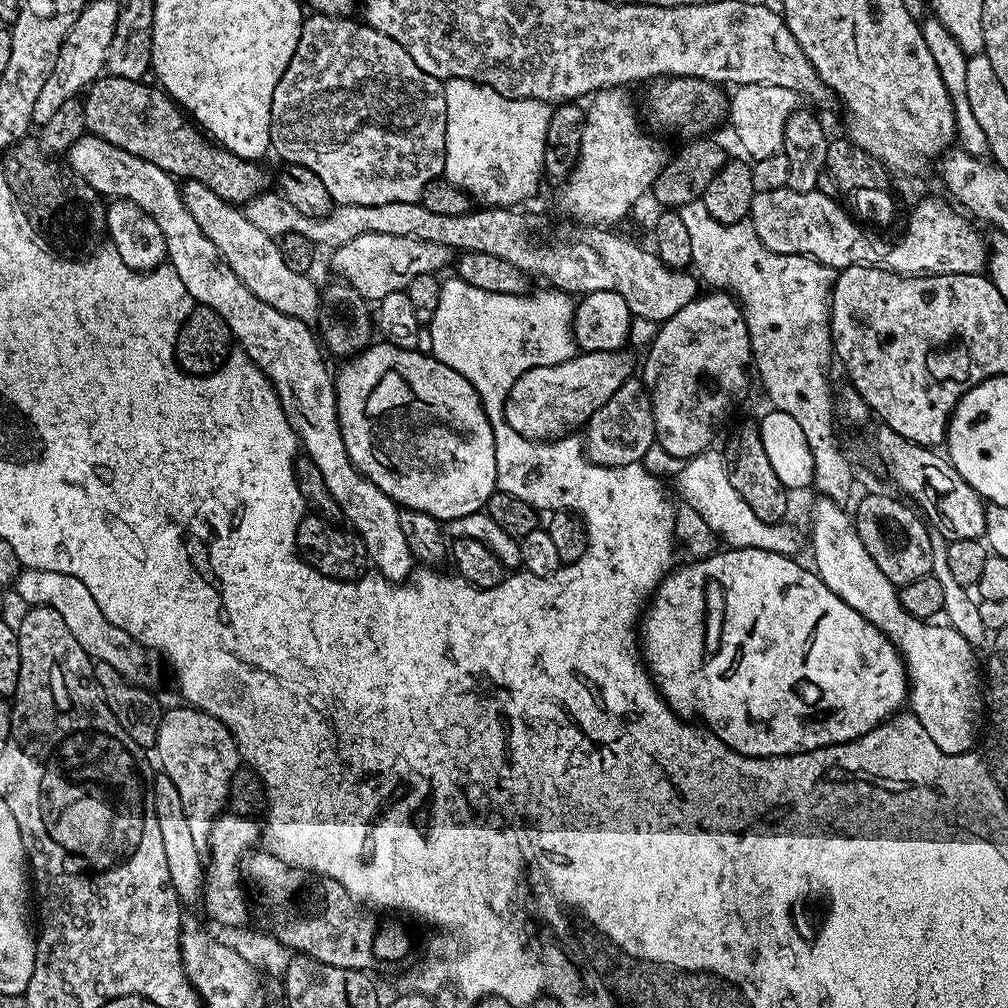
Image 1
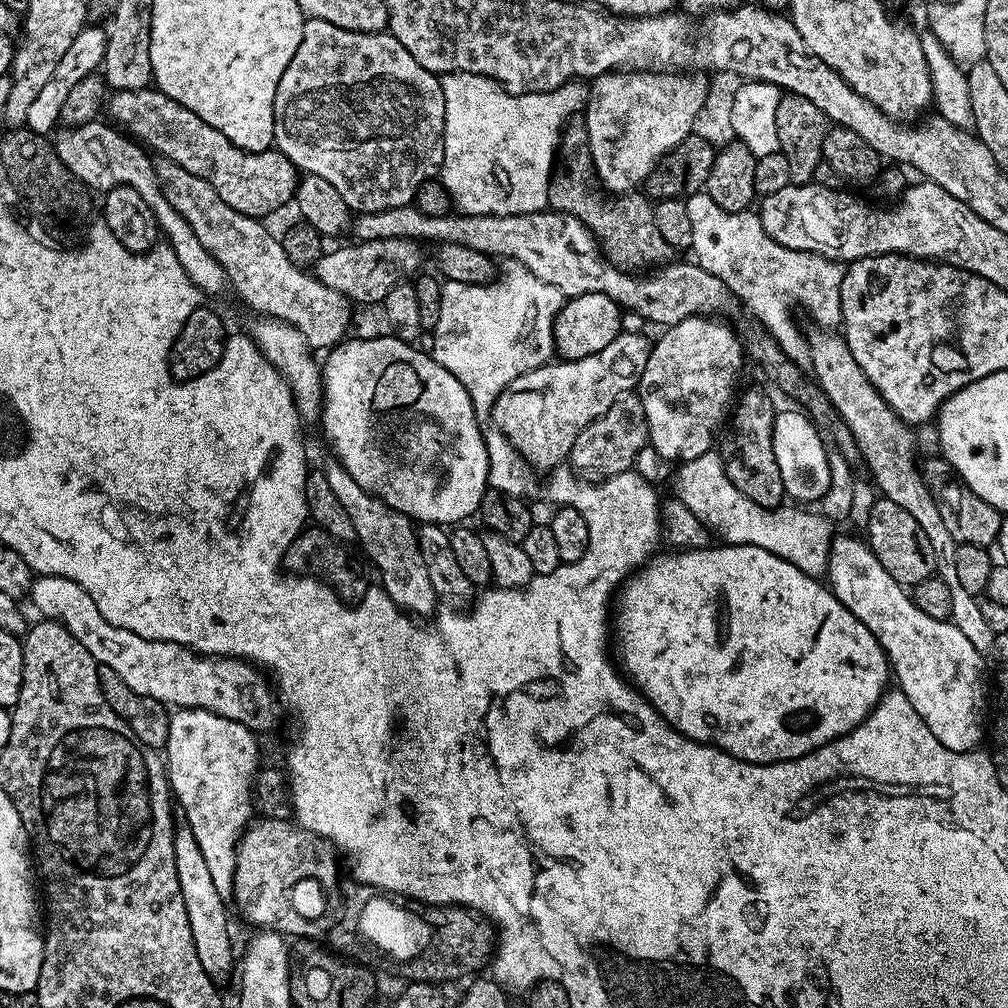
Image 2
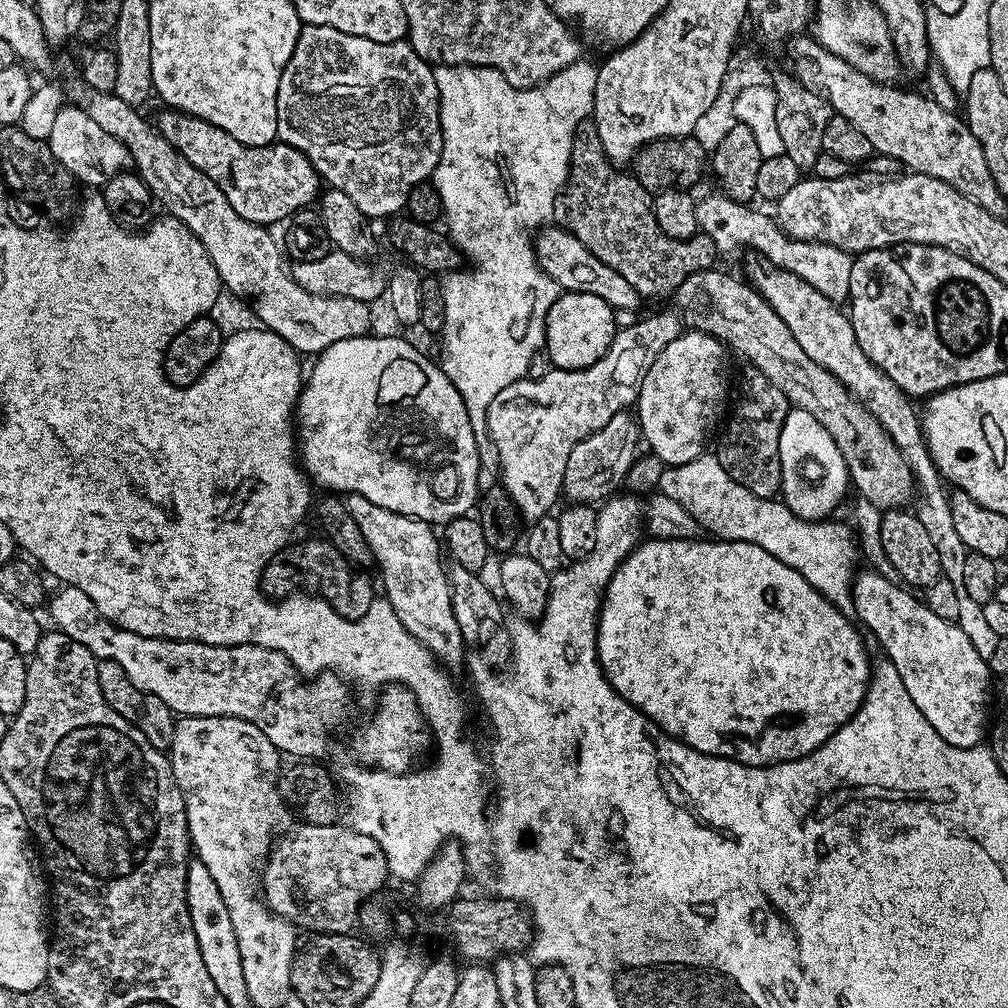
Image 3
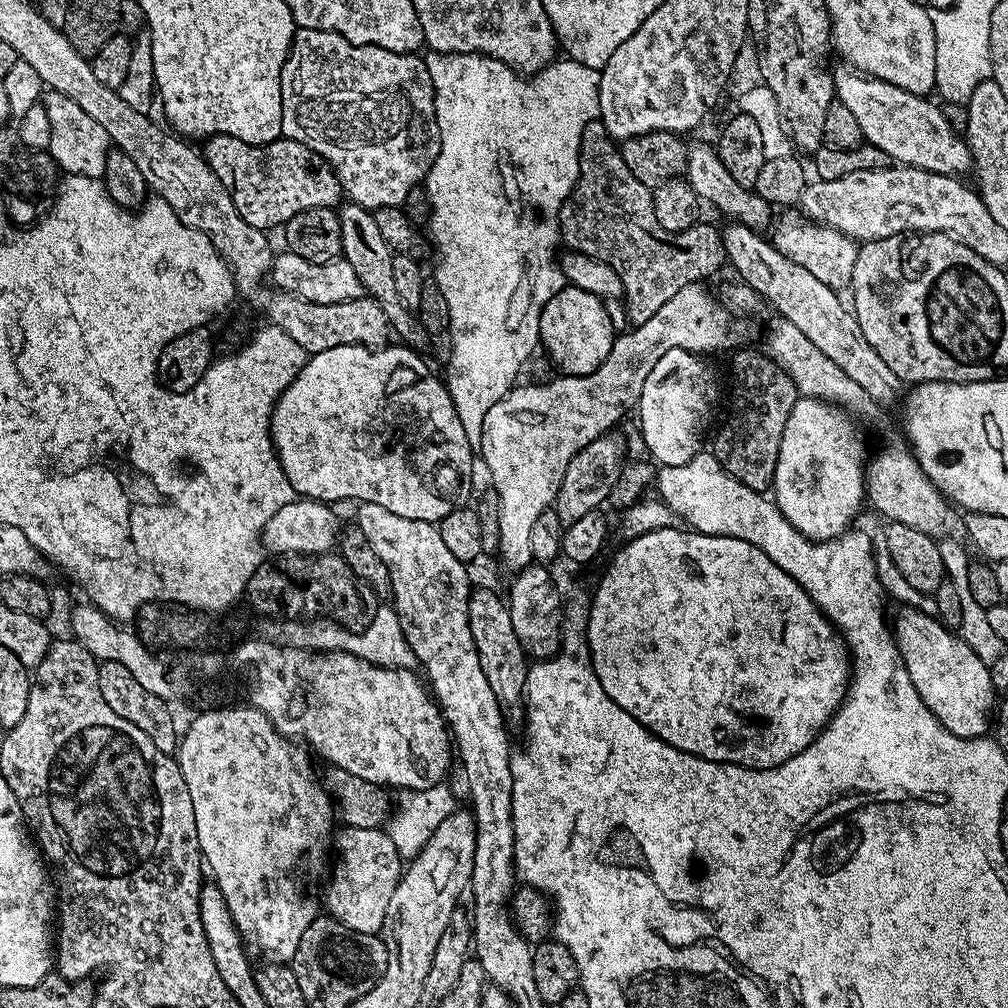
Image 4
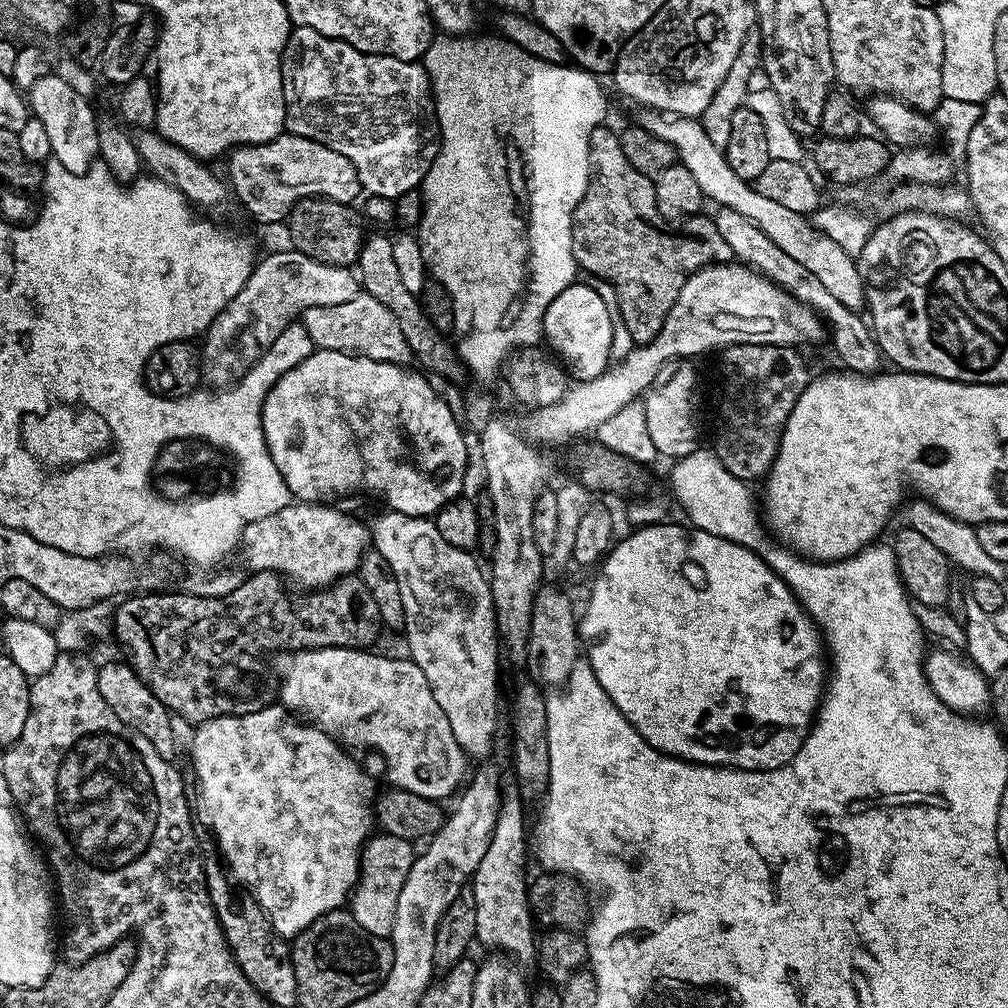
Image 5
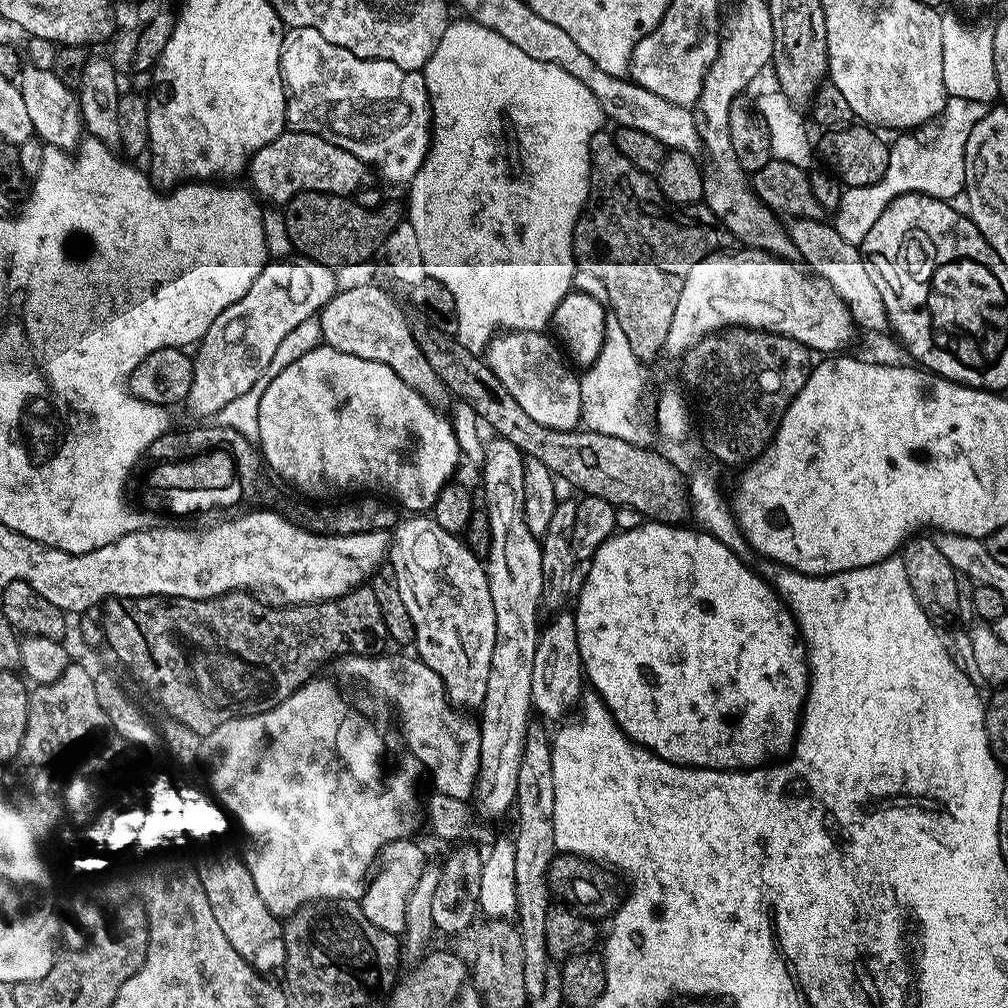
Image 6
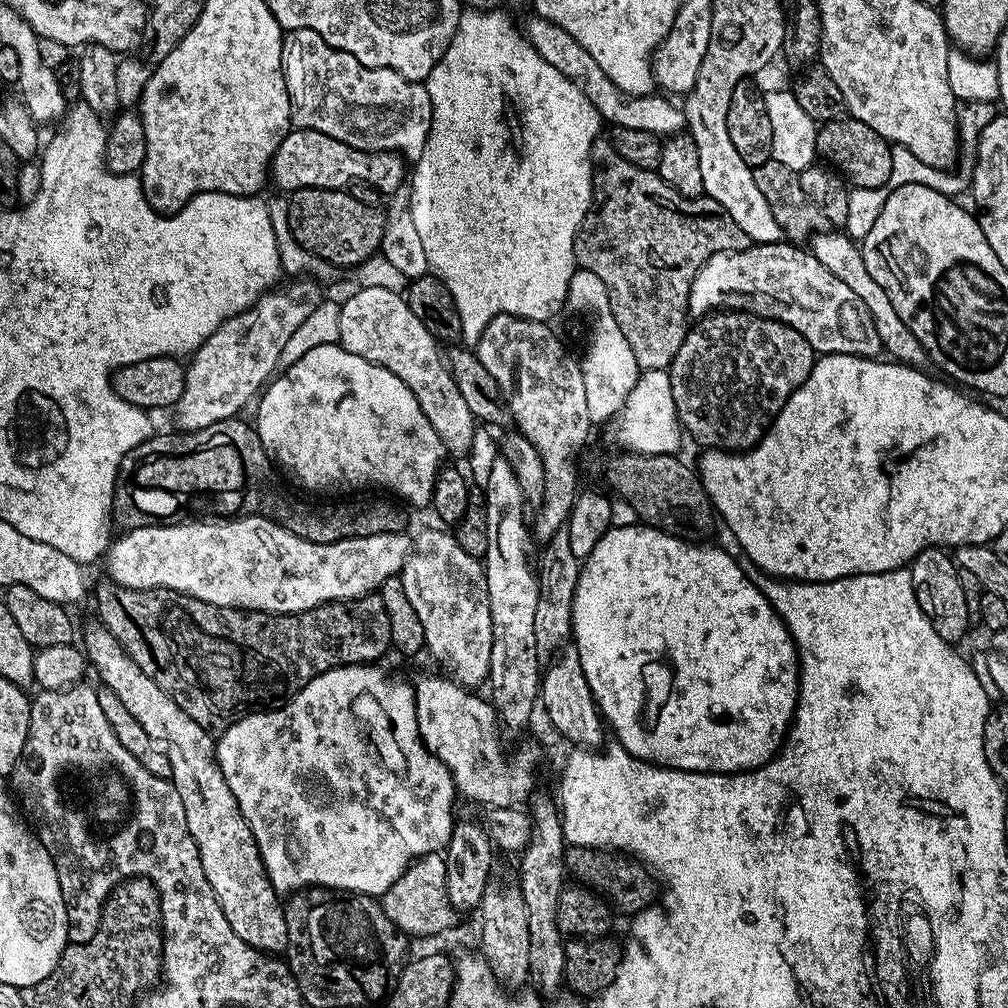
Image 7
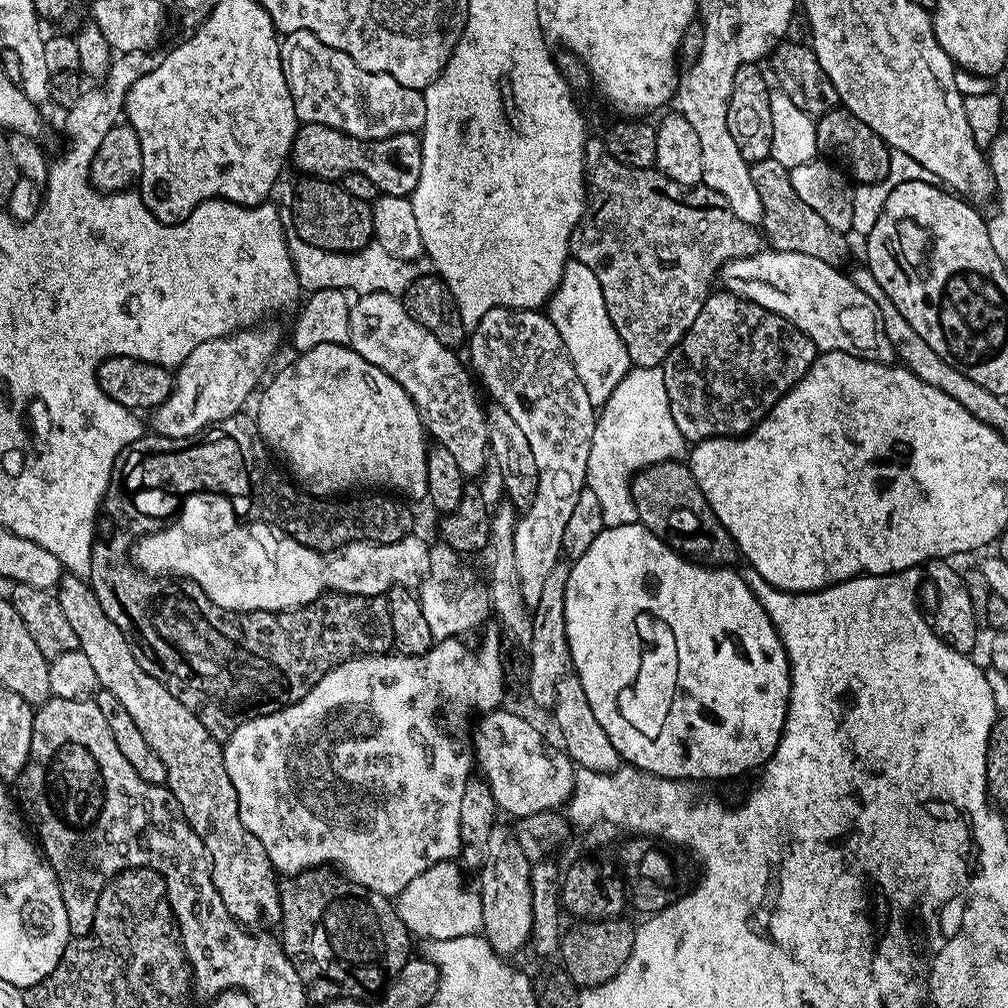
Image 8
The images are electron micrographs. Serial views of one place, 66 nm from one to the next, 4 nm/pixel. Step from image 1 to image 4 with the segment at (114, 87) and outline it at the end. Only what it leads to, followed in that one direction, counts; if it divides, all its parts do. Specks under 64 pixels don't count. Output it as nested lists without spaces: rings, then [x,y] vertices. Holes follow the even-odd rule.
[[[210,136],[203,141],[203,144],[204,161],[210,166],[210,170],[214,170],[218,182],[222,182],[222,186],[226,186],[226,190],[232,193],[232,201],[238,214],[246,218],[250,226],[265,230],[273,230],[272,228],[276,227],[279,229],[305,208],[335,209],[341,203],[342,185],[332,165],[302,142],[281,138],[269,144],[253,146],[242,142],[239,136]]]

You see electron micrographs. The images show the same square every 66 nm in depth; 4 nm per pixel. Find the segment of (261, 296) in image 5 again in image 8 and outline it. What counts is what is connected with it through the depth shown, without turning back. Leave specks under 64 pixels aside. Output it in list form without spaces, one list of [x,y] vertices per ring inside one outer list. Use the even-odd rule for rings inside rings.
[[[264,322],[233,332],[231,336],[202,342],[202,346],[194,346],[194,350],[190,350],[190,354],[175,369],[170,398],[166,398],[166,402],[151,413],[151,431],[157,436],[186,438],[210,424],[237,415],[243,409],[240,407],[247,402],[248,395],[261,387],[264,371],[280,346],[280,328],[272,323],[276,322]]]

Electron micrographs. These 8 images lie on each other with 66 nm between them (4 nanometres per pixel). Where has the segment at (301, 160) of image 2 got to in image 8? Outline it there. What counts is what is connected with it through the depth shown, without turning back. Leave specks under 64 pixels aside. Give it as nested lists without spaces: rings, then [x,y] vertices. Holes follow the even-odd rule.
[[[289,32],[280,45],[280,57],[284,63],[284,73],[288,89],[294,102],[296,118],[300,124],[321,124],[345,132],[359,140],[381,140],[390,138],[399,132],[419,133],[426,122],[426,102],[423,91],[419,88],[402,86],[394,82],[392,76],[381,72],[363,72],[344,52],[326,46],[313,32]]]

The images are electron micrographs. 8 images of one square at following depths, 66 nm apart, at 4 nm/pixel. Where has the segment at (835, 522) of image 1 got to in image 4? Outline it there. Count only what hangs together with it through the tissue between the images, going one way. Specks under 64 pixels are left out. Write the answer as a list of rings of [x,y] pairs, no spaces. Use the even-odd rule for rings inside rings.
[[[901,607],[901,612],[894,616],[894,639],[902,662],[906,666],[906,674],[910,674],[910,682],[914,682],[914,690],[922,698],[922,702],[938,718],[938,722],[950,734],[969,740],[975,736],[987,736],[990,732],[990,721],[998,704],[998,693],[992,684],[990,670],[986,662],[982,662],[974,650],[957,633],[940,623],[935,615],[928,615],[918,609]]]

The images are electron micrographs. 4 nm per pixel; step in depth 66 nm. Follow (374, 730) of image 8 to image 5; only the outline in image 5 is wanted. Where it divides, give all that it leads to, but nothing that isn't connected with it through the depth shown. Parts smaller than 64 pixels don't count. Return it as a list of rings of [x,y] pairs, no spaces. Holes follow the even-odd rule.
[[[262,706],[256,712],[245,716],[219,716],[199,725],[193,731],[196,733],[192,736],[192,772],[196,775],[197,796],[197,800],[195,796],[194,804],[198,809],[198,820],[201,820],[216,835],[216,840],[220,843],[221,854],[219,855],[231,879],[237,885],[238,883],[245,884],[252,891],[251,899],[259,904],[260,909],[268,917],[272,931],[277,937],[295,938],[302,930],[306,930],[306,926],[310,926],[310,922],[314,922],[322,914],[343,909],[346,901],[351,897],[353,888],[360,877],[361,848],[364,847],[365,841],[368,840],[374,828],[374,791],[372,792],[371,778],[348,757],[351,755],[333,737],[325,734],[311,722],[301,722],[299,719],[290,718],[289,713],[283,707],[272,707]]]

